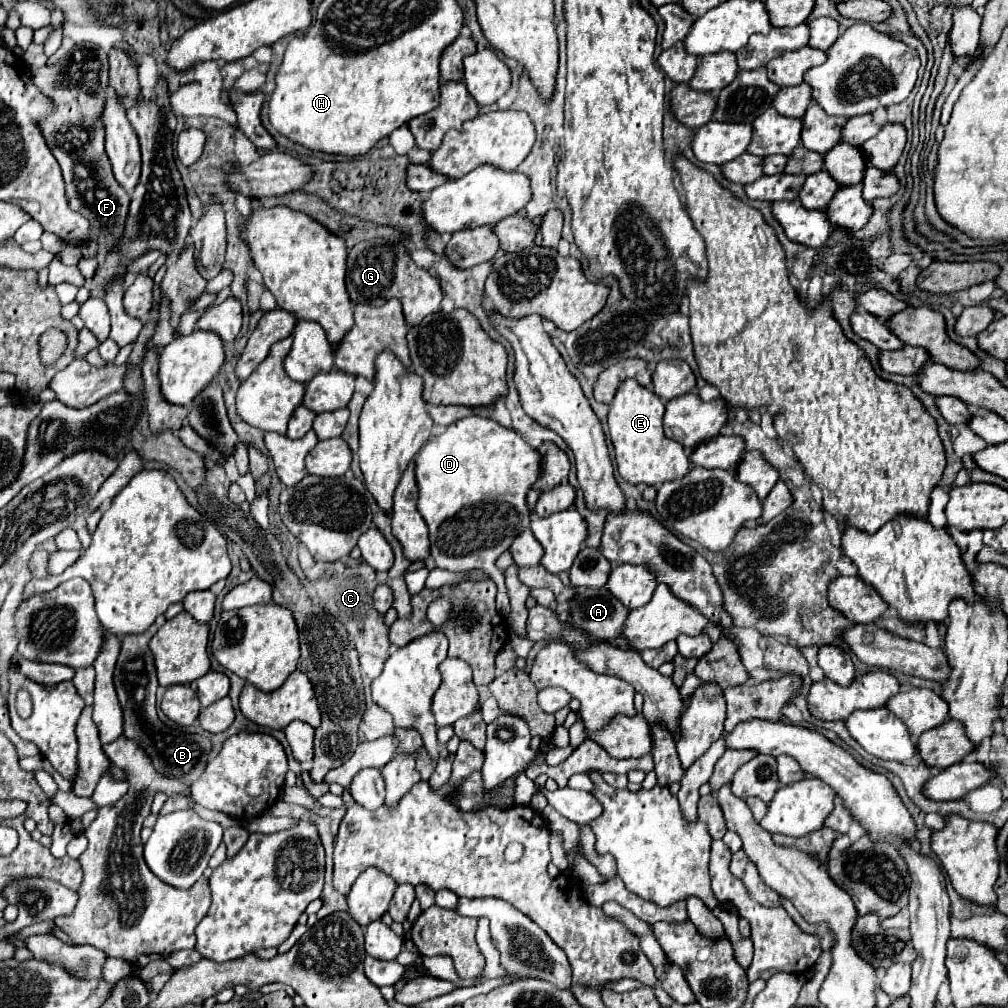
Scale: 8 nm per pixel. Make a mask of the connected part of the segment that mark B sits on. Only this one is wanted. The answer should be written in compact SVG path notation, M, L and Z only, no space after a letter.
M159 615L145 633L123 637L121 655L115 665L113 681L115 681L117 695L119 695L119 703L123 707L123 719L125 719L123 733L127 737L131 737L133 741L137 741L147 751L147 755L151 757L151 761L159 773L175 777L185 783L193 783L195 779L199 779L199 775L203 773L203 769L207 765L211 741L203 735L173 731L157 717L155 691L159 685L157 685L157 671L155 671L155 663L153 663L153 653L149 649L149 641L163 623L165 623L165 617Z

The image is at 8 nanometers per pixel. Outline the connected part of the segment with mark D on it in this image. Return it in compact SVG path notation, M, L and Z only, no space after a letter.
M463 417L447 427L445 433L429 439L415 459L415 473L419 485L417 509L429 527L431 557L439 569L467 571L473 567L483 569L497 585L497 611L501 617L509 615L509 597L503 579L503 571L497 569L497 557L511 547L515 535L529 527L527 491L533 487L541 473L541 455L537 449L525 443L515 431L499 425L489 417Z

